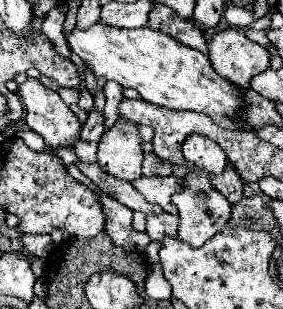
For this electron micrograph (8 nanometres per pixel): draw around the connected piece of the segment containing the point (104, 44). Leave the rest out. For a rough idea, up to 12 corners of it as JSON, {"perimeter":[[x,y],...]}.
{"perimeter":[[97,21],[65,37],[95,77],[153,105],[245,105],[195,51],[149,27]]}

